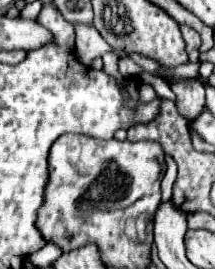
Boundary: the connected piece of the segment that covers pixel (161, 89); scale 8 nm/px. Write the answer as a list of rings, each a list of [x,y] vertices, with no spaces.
[[[142,73],[142,75],[140,75],[140,79],[142,79],[142,81],[146,81],[146,83],[150,83],[159,97],[167,98],[175,102],[176,96],[174,92],[170,85],[163,79],[150,75],[150,73]]]

